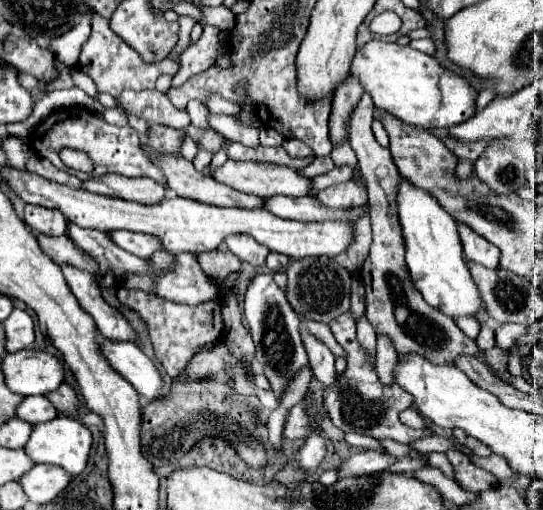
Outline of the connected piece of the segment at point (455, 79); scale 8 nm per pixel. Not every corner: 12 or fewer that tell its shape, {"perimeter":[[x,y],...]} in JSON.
{"perimeter":[[372,40],[350,72],[378,108],[438,130],[476,114],[464,76]]}

